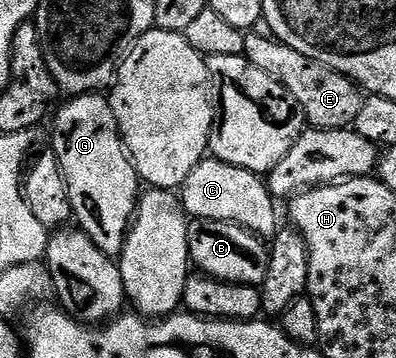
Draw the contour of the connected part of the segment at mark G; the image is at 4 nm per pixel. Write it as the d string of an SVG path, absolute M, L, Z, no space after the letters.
M83 93L70 96L66 101L69 102L56 110L57 118L56 113L52 118L51 152L61 165L61 174L69 188L76 224L99 251L117 259L125 246L143 185L117 129L109 97L101 93Z

